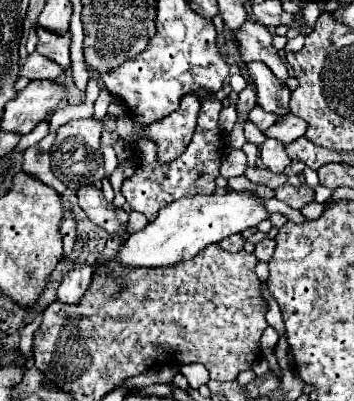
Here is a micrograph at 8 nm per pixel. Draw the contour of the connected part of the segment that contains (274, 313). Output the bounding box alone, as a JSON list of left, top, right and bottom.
[262,283,286,337]

